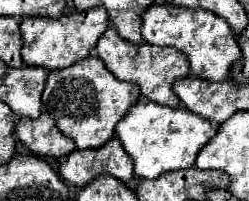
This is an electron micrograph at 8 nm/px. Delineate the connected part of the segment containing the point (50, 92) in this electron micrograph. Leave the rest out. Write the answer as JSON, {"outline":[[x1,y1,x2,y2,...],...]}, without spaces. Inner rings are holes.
{"outline":[[82,58,74,66,50,70,42,94,44,110,52,112,58,130,76,142,76,148,100,148,114,138,114,128,122,114,138,100,140,90,134,82,114,78,100,58]]}

